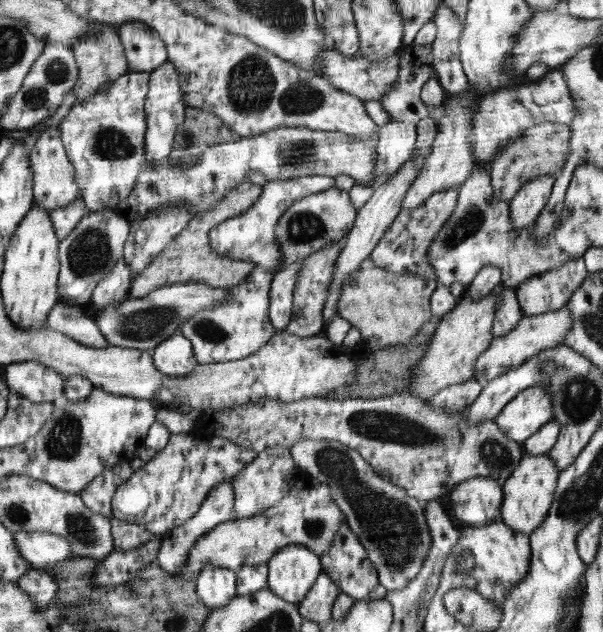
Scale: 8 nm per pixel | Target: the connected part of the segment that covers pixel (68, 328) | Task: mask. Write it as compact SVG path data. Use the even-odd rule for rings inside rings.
M61 302L47 316L47 326L80 344L94 348L107 347L109 342L100 332L86 308Z

